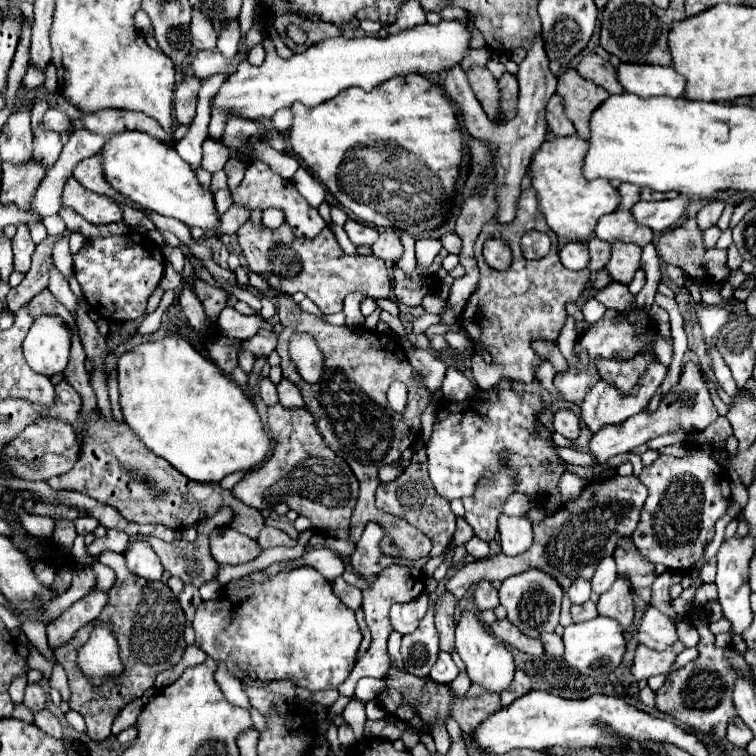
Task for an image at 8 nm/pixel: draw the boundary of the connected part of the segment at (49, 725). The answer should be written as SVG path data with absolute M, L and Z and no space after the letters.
M41 710L35 714L35 726L39 726L43 732L57 740L63 740L63 726L49 710Z

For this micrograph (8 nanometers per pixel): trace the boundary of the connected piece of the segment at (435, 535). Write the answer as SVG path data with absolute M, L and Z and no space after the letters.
M421 448L419 452L413 454L411 464L405 468L405 472L401 476L397 476L393 482L381 484L377 488L377 508L381 508L387 514L393 514L397 518L407 520L411 526L425 532L433 542L433 550L427 558L443 554L445 548L449 546L451 538L453 538L457 518L453 516L449 502L441 500L441 496L437 496L437 490L433 488L433 484L429 480L427 464L425 464L425 448Z

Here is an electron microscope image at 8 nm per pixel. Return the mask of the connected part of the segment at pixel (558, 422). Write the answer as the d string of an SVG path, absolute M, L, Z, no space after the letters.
M559 410L553 416L553 428L555 428L555 432L563 434L569 440L575 440L579 436L579 430L581 430L579 424L581 424L581 420L573 412L569 412L569 410Z

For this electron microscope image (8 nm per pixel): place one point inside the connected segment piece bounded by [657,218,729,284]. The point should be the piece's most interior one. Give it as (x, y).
(682, 246)

